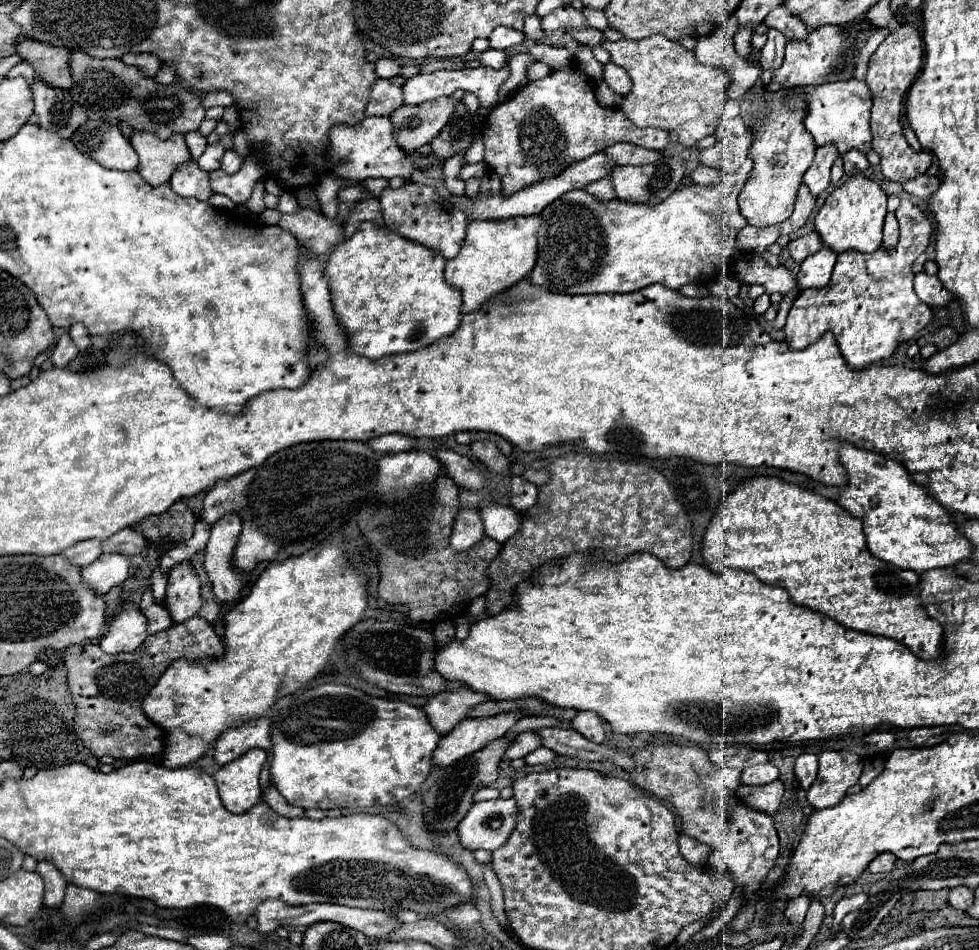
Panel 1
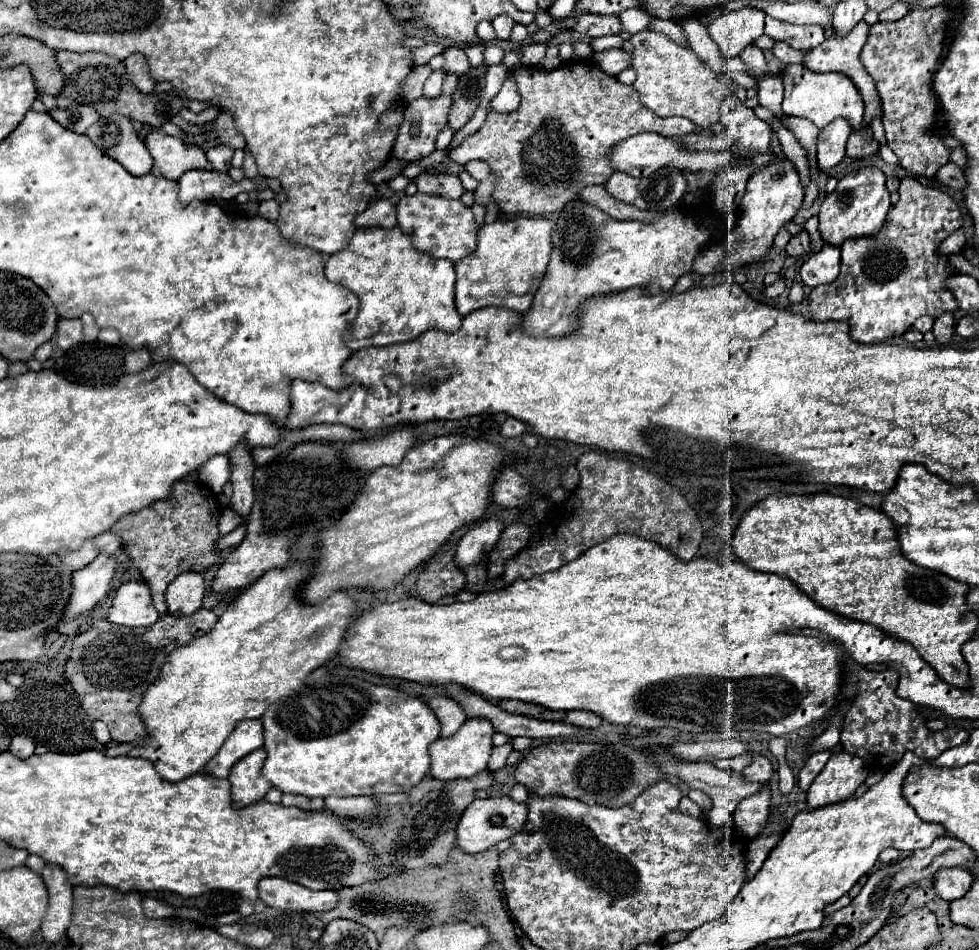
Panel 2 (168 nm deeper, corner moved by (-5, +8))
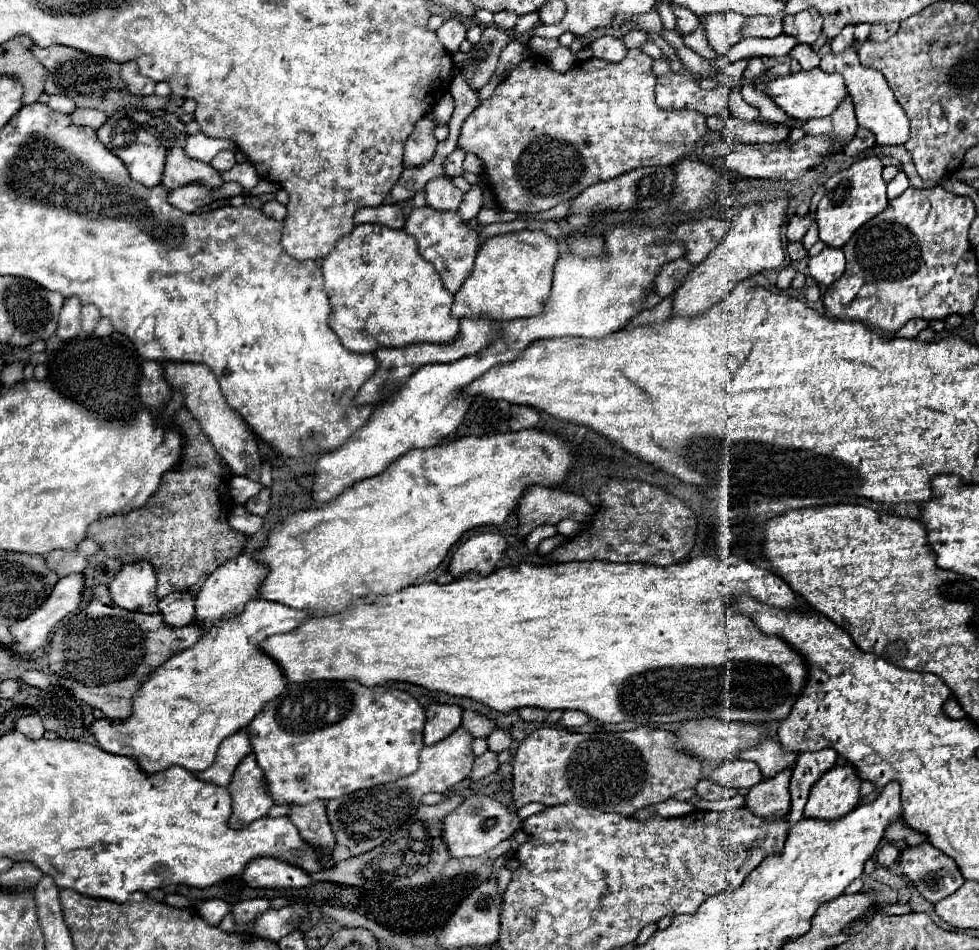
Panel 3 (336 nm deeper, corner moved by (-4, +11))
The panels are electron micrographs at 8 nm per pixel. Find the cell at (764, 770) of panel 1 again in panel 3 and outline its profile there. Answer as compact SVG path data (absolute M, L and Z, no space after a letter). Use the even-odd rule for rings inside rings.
M728 760L710 772L710 780L728 788L752 788L762 780L758 764L744 760Z

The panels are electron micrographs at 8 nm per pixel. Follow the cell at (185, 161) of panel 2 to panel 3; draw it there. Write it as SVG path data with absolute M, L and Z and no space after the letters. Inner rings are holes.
M180 146L168 148L166 150L166 166L162 172L162 184L168 190L174 190L178 186L186 186L192 182L200 182L208 188L216 188L224 180L210 164L186 156L184 148L180 148Z

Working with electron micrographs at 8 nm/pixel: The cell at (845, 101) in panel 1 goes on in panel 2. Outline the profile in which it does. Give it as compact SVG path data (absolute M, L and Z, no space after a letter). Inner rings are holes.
M787 65L783 75L783 113L789 117L803 117L813 121L819 129L831 123L835 117L845 117L853 129L863 125L863 99L851 79L843 73L815 73L803 65Z

